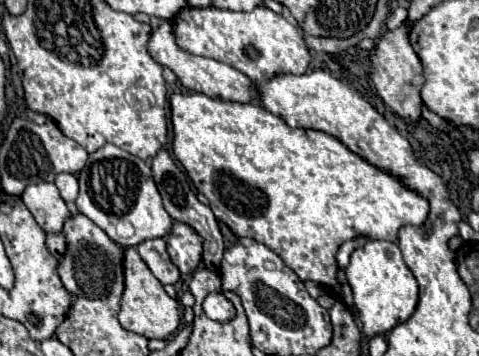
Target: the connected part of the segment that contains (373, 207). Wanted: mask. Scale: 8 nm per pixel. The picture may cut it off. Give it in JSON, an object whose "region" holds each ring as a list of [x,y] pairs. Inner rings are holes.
{"region":[[[186,92],[170,96],[170,110],[174,156],[188,172],[194,186],[210,200],[214,216],[236,236],[254,238],[278,252],[300,280],[314,280],[326,286],[346,306],[352,306],[354,300],[348,282],[338,282],[340,268],[336,252],[340,244],[360,234],[398,242],[398,230],[402,226],[422,226],[428,216],[428,200],[404,188],[398,178],[370,166],[326,132],[290,128],[280,116],[274,116],[260,104],[224,102],[200,92]]]}

